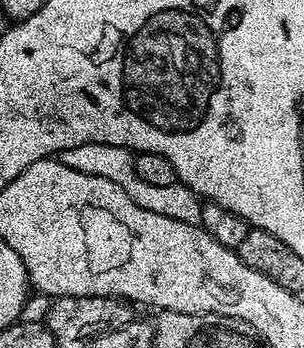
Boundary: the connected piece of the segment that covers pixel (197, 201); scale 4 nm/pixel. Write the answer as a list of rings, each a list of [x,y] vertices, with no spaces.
[[[88,143],[61,152],[59,158],[63,165],[67,165],[71,169],[79,169],[79,173],[98,175],[115,181],[115,185],[122,187],[127,193],[127,197],[131,197],[131,201],[135,201],[135,205],[139,205],[143,209],[151,209],[151,213],[163,213],[163,217],[175,217],[179,221],[200,224],[202,200],[197,194],[190,187],[184,185],[172,187],[147,185],[147,181],[143,181],[137,175],[134,152],[127,147]]]

